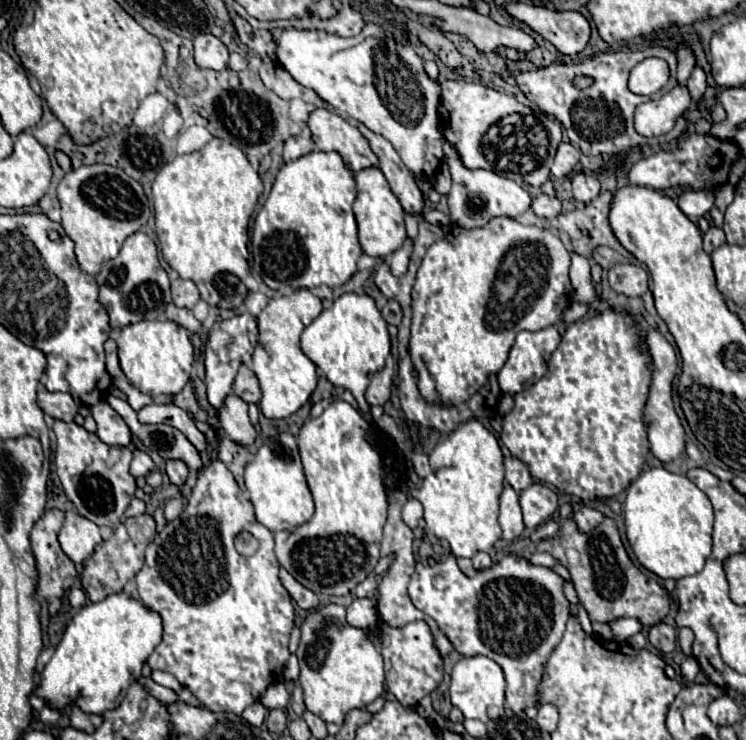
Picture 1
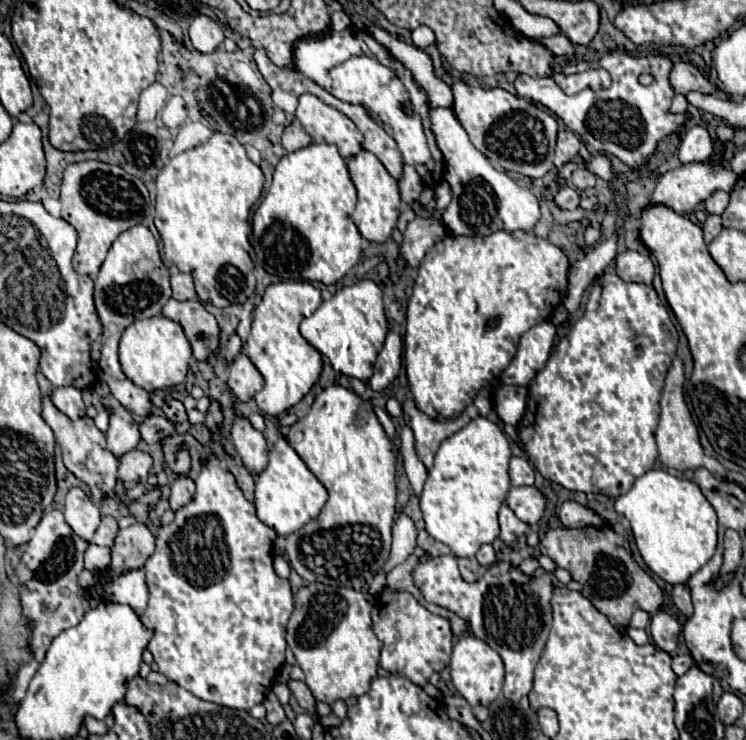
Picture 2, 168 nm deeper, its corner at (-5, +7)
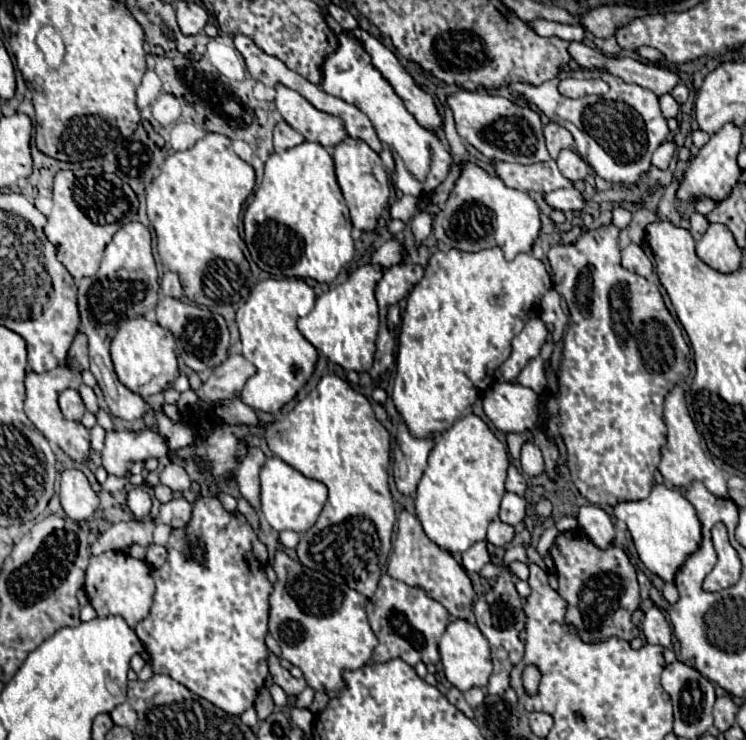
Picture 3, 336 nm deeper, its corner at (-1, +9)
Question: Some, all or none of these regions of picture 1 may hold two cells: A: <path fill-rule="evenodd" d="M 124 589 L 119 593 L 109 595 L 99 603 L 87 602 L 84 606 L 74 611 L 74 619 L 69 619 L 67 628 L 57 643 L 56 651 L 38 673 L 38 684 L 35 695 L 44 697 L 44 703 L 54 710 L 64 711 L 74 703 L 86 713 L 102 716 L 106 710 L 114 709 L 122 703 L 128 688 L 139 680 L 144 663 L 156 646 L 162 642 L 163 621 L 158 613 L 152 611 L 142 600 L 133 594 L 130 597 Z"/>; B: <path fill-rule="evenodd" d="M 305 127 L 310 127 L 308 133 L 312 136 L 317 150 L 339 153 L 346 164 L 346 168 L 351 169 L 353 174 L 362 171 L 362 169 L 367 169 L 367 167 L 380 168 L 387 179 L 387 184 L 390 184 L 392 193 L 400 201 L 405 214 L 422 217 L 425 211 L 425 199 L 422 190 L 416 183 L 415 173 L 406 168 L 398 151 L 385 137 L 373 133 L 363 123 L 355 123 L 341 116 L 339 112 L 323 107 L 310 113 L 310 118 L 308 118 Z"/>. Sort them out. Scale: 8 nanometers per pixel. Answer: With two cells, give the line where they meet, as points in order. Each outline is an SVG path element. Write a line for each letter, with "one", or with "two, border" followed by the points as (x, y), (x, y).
A: one
B: two, border (356, 123), (357, 128), (377, 157), (379, 167)

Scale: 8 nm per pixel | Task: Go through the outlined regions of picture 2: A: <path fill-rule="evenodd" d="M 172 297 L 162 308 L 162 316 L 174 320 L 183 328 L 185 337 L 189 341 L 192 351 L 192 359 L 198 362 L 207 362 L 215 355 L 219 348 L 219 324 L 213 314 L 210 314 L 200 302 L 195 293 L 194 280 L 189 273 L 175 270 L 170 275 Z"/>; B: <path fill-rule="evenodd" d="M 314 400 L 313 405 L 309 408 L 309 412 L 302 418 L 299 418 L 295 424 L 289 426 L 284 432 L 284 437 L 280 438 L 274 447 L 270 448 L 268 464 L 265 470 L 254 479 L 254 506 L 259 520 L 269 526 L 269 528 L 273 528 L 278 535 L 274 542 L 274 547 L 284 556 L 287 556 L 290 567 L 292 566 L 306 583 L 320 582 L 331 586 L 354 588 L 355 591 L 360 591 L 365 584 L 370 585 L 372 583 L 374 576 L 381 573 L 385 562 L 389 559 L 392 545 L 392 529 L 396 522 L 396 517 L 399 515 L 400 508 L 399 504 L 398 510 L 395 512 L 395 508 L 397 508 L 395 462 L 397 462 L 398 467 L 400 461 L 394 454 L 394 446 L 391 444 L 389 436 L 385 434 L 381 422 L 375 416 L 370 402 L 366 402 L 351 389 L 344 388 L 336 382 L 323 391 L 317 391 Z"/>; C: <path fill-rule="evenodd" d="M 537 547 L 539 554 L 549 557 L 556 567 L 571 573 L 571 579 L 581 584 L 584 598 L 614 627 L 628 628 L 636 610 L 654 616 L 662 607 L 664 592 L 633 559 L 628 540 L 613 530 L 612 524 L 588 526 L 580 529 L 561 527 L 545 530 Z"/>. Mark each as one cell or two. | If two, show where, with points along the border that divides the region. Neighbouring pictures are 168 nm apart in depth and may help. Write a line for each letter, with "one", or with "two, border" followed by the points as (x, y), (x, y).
A: two, border (172, 296), (174, 299), (179, 300), (197, 299)
B: two, border (284, 437), (326, 489), (327, 499), (315, 517), (299, 529), (285, 536), (278, 536)
C: one

